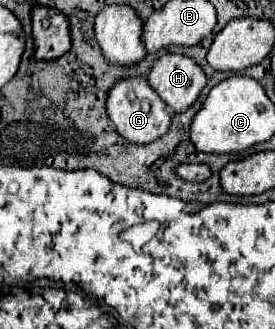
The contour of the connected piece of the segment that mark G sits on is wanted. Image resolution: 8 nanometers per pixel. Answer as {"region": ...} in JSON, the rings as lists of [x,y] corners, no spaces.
{"region":[[[127,77],[115,81],[107,93],[107,115],[117,127],[117,133],[131,143],[151,143],[163,137],[171,125],[171,111],[151,89],[147,77]]]}

